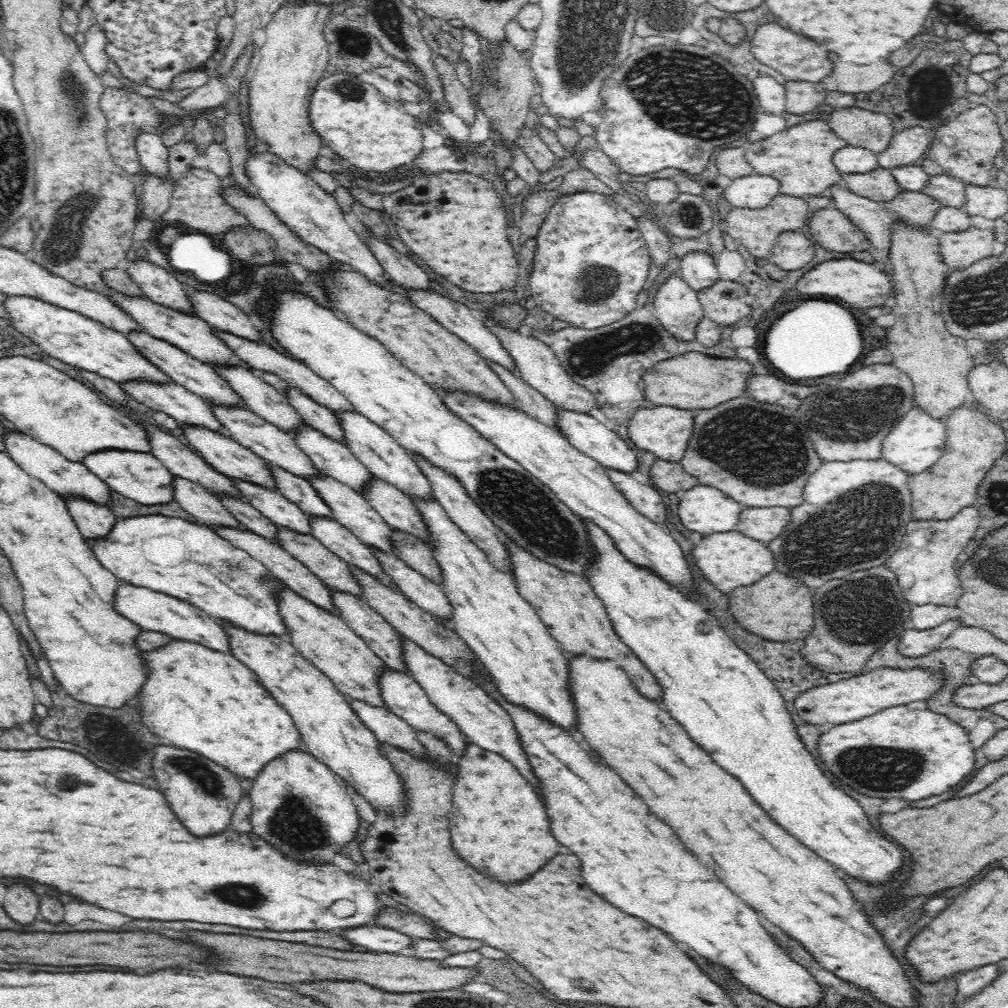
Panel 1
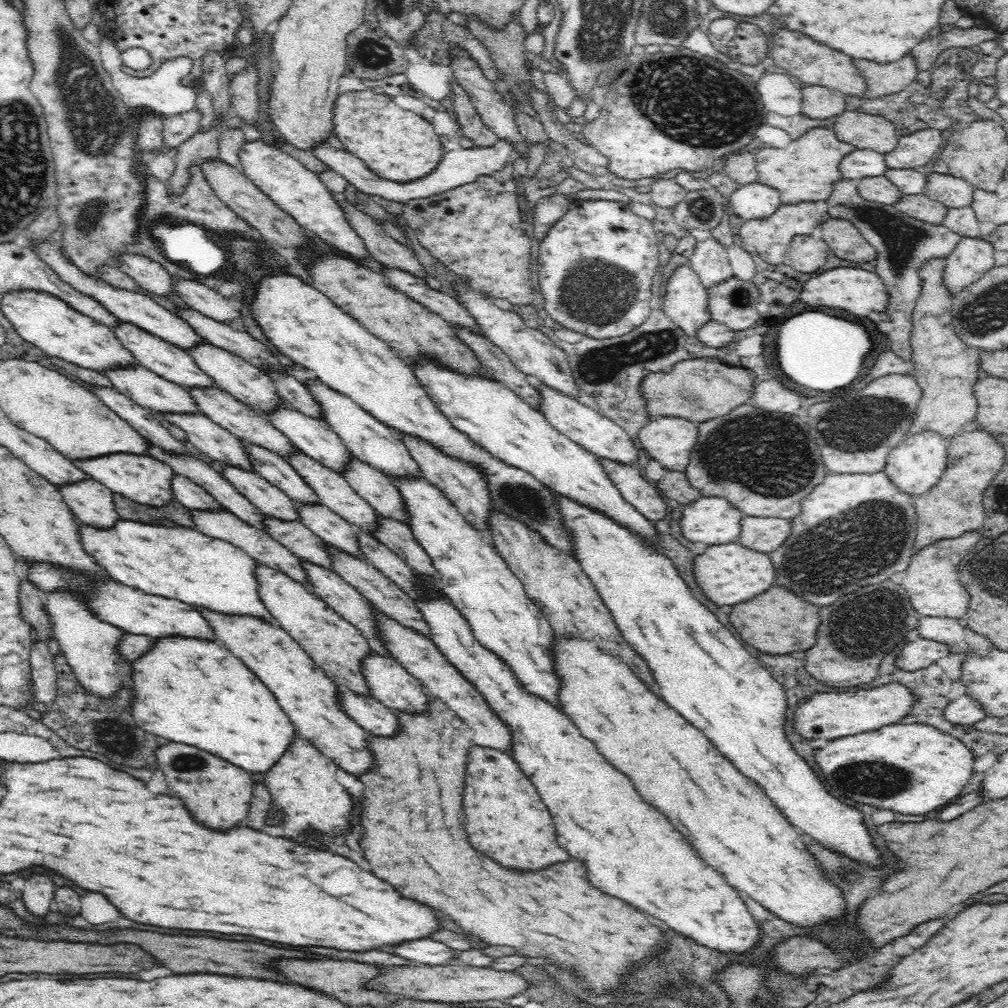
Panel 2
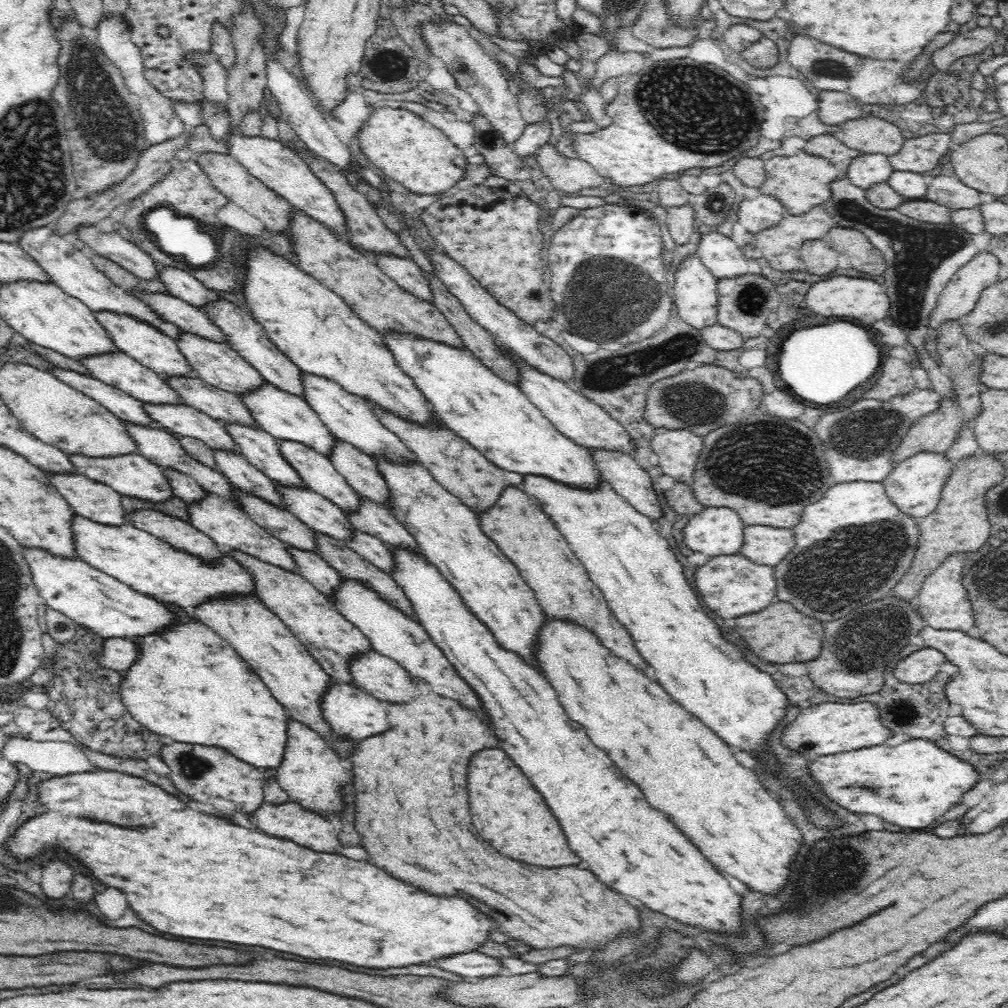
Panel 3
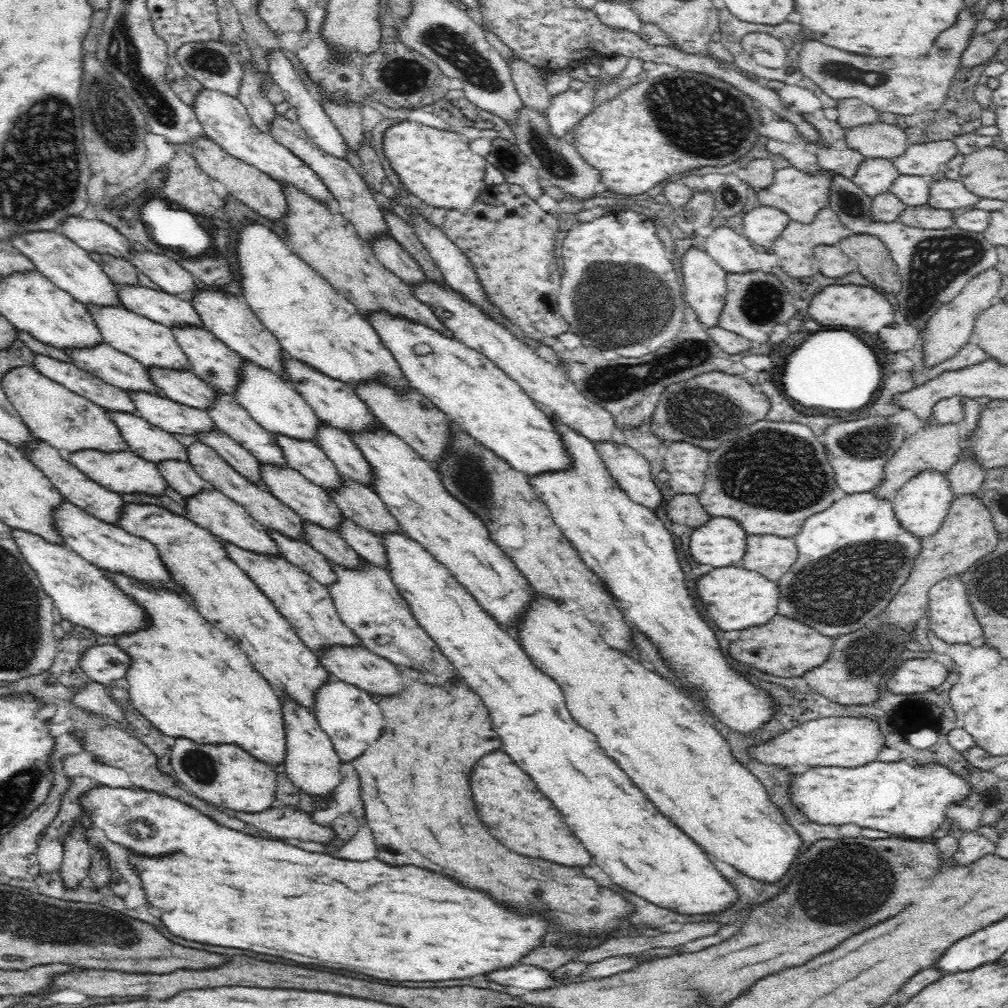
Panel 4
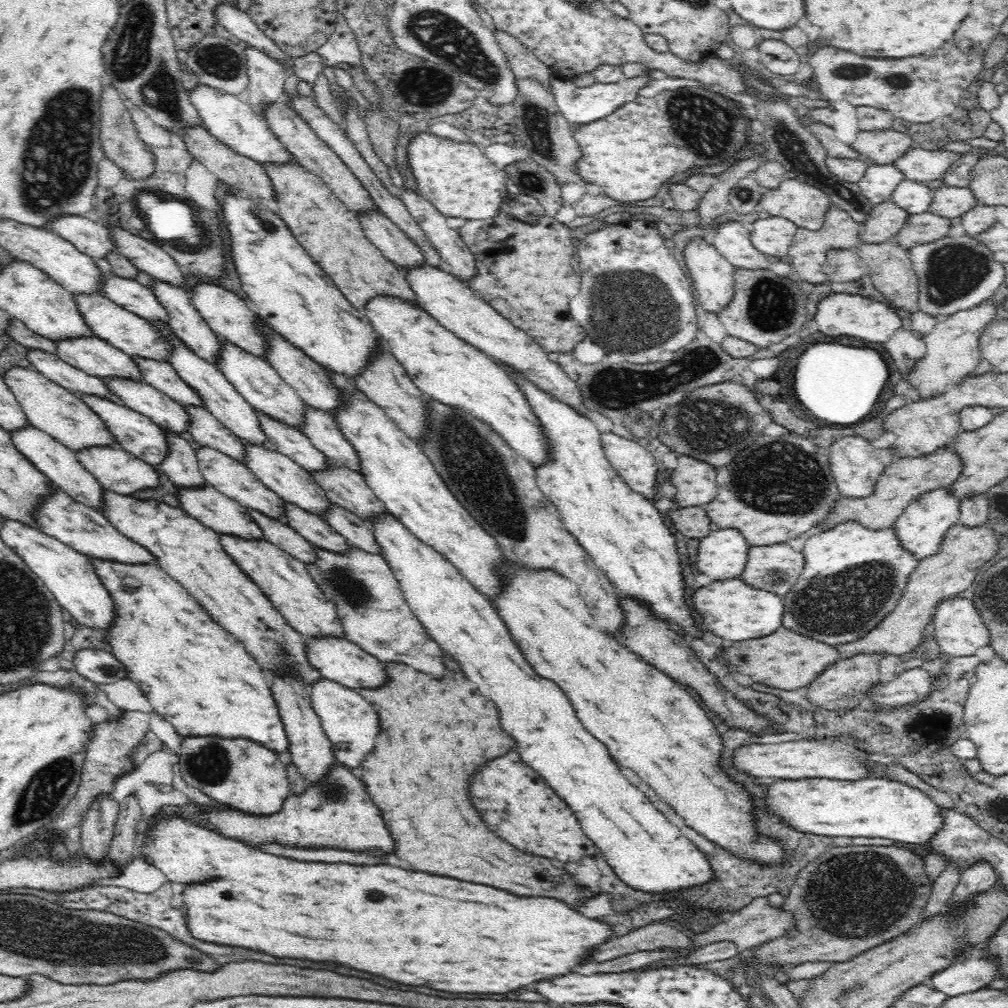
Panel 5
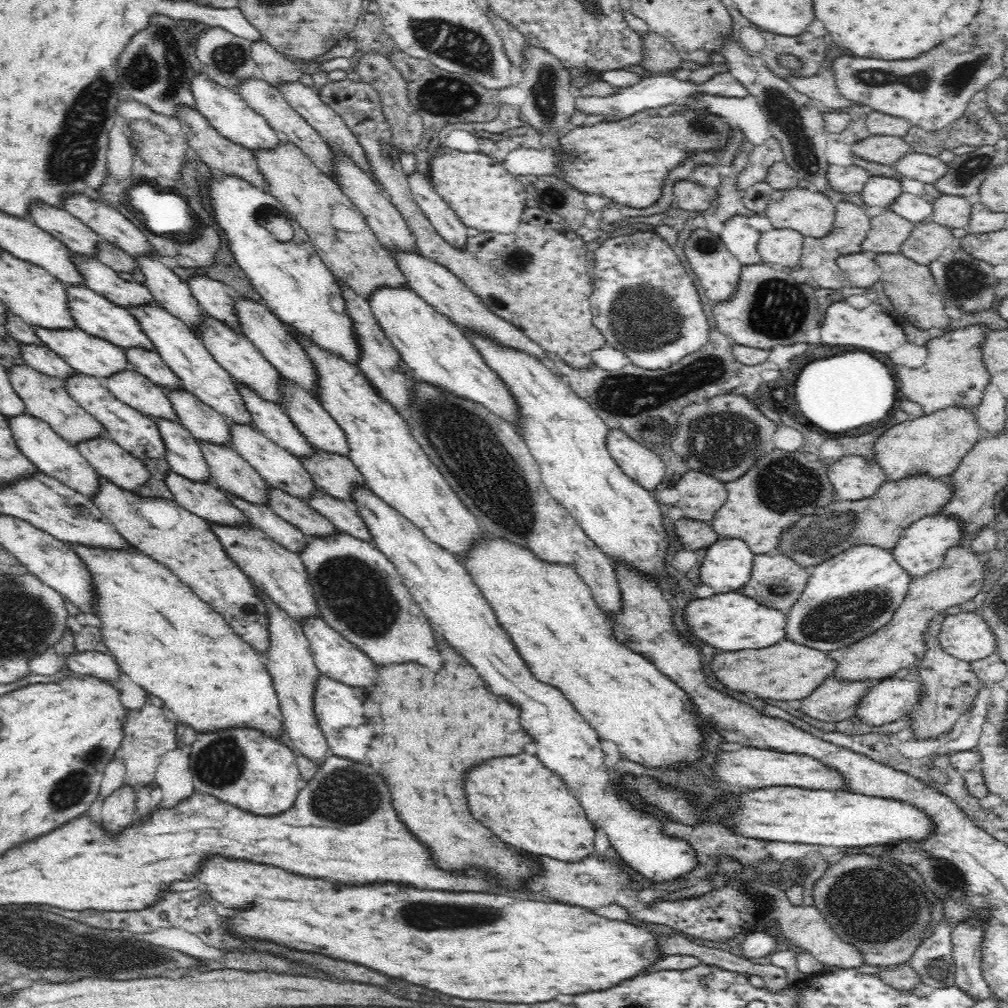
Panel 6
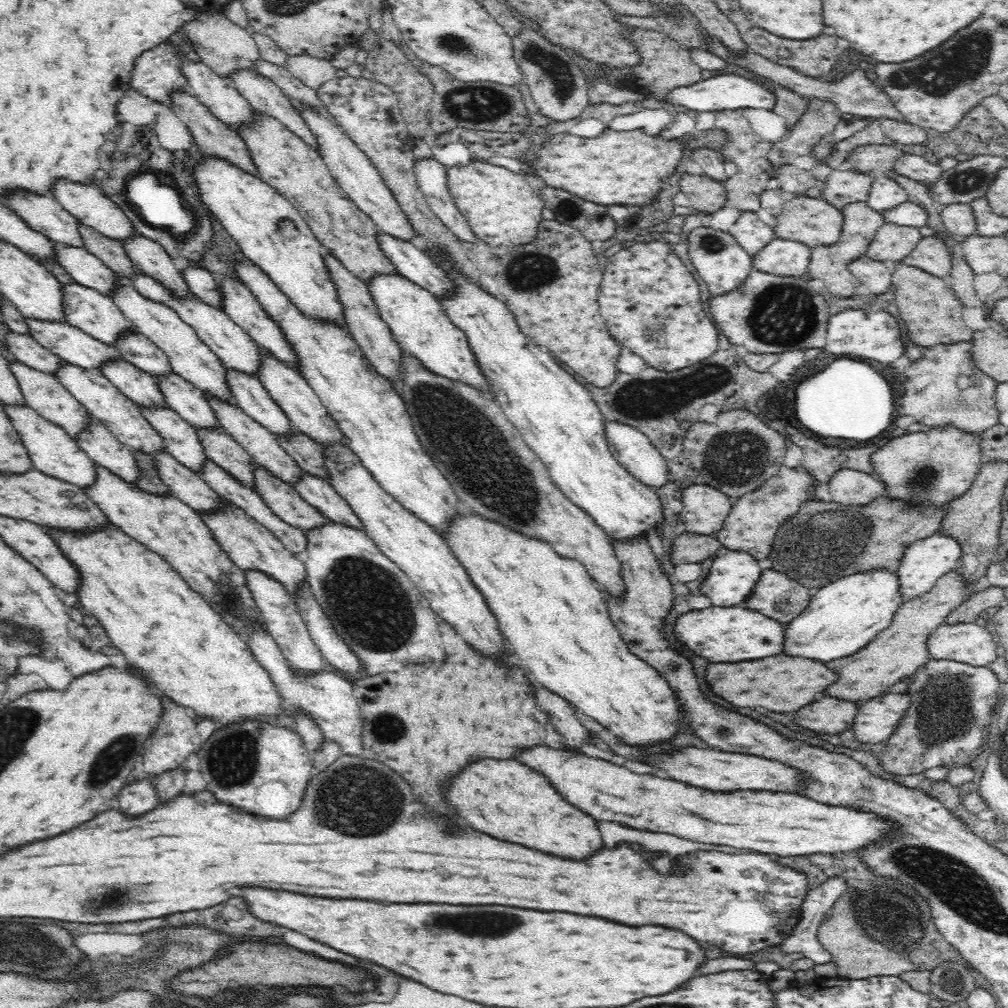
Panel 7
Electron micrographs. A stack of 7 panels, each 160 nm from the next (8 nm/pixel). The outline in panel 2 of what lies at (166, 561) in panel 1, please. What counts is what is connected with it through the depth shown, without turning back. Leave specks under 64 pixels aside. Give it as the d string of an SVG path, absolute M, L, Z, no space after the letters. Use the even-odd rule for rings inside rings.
M120 520L110 530L80 526L80 538L84 550L92 554L114 580L126 586L140 588L146 594L178 598L218 614L254 617L272 626L278 625L259 595L257 560L231 542L186 526L158 526L132 520Z

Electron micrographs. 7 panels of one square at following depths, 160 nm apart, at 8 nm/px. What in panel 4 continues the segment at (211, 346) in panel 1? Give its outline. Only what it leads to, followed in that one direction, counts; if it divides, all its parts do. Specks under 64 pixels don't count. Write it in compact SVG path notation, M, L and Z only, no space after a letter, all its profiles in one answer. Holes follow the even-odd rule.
M44 230L26 232L9 242L31 260L38 272L58 288L69 292L78 302L99 307L123 306L118 297L118 286L104 273L98 262L94 262L87 250L62 233Z

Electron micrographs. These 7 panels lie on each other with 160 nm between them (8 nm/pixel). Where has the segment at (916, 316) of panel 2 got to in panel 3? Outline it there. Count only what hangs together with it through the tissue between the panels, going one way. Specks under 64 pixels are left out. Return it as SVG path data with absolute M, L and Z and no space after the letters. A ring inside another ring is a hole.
M944 319L935 329L930 328L934 338L934 350L938 356L938 364L944 368L951 380L953 395L939 395L939 406L935 411L920 415L917 421L910 426L908 432L901 440L900 448L896 448L894 464L904 457L924 449L927 451L947 452L951 444L959 438L960 430L972 423L982 410L980 398L980 374L982 370L981 359L970 348L970 342L963 333L959 319Z

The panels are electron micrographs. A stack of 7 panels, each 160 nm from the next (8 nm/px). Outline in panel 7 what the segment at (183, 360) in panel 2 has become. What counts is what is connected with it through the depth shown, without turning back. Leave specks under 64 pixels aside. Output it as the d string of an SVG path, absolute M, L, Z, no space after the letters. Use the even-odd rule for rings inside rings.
M75 282L63 285L63 299L67 322L101 342L114 345L128 332L137 332L136 325L126 318L111 295L100 294L100 291Z

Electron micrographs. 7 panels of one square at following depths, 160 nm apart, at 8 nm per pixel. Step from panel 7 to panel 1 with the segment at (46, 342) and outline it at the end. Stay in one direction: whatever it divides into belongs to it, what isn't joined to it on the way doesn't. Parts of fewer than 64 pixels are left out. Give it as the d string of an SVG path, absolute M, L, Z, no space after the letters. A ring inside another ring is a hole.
M173 381L168 384L149 384L149 382L124 382L121 384L122 390L129 394L132 398L142 403L146 407L155 411L164 411L168 416L172 417L179 426L199 426L206 430L212 430L218 434L229 437L230 434L224 427L224 423L218 420L212 406L200 398L192 391L186 390Z

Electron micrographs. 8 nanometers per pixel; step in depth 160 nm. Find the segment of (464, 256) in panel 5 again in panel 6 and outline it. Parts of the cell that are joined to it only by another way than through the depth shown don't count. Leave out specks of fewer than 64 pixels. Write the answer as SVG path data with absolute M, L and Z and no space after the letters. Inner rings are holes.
M415 171L407 177L409 196L422 211L422 215L430 221L436 234L453 248L464 249L468 239L467 227L454 215L454 211L448 209L440 196L433 192L428 175Z

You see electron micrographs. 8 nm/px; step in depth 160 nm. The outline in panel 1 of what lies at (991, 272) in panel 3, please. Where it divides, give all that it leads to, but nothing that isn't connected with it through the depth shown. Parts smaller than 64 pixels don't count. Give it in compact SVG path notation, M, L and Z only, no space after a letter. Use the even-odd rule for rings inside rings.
M969 226L968 230L938 233L937 237L944 261L950 269L958 270L992 255L995 231Z

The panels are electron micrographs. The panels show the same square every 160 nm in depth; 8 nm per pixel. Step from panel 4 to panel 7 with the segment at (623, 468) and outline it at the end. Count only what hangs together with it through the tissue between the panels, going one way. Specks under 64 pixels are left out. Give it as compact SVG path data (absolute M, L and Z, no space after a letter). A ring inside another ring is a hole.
M607 422L605 433L614 458L640 483L663 489L670 471L663 455L639 430L620 422Z

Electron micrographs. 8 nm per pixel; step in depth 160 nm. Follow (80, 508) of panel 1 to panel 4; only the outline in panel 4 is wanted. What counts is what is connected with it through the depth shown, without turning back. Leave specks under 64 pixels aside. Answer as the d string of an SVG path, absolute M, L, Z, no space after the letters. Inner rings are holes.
M36 439L36 444L30 444L28 450L23 452L30 452L28 458L32 458L32 462L36 462L36 466L40 466L40 470L52 480L52 484L62 493L65 500L74 504L82 510L86 510L90 516L102 520L102 522L108 522L108 524L116 524L122 516L122 510L124 510L124 502L122 502L122 496L112 492L112 490L106 490L104 486L92 482L90 478L86 478L80 470L72 468L72 465L67 461L65 454L53 448L49 444L45 444L44 441Z

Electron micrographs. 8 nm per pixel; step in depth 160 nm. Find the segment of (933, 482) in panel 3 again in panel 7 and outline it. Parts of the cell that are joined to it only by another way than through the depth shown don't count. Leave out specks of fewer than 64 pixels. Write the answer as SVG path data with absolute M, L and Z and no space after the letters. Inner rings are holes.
M942 530L914 539L900 557L897 574L900 581L900 591L904 598L909 599L927 591L940 575L947 570L957 568L957 560L961 555L961 546L952 535L942 533Z

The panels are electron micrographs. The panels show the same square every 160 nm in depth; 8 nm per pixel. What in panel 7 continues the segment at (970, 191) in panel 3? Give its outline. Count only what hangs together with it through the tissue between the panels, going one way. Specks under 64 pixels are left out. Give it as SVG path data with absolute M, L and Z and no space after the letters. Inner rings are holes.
M946 204L940 212L945 231L956 237L966 238L976 234L976 222L969 204Z

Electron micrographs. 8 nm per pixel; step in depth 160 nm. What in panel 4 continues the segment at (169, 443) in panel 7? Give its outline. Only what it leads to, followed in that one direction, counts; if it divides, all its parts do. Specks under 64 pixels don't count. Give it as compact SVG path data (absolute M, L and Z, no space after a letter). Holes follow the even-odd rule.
M166 460L156 464L160 466L159 471L164 474L164 479L168 482L167 486L185 498L213 488L208 481L199 476L189 462Z

